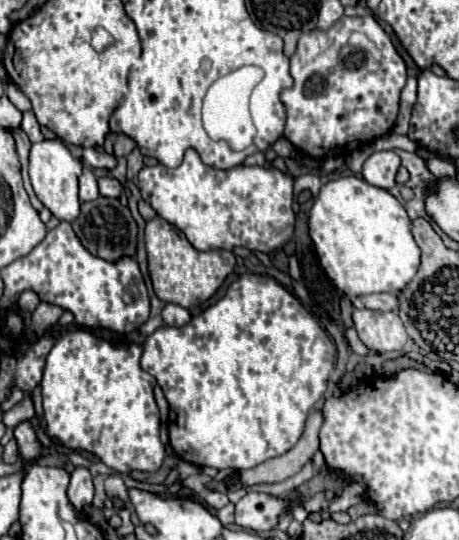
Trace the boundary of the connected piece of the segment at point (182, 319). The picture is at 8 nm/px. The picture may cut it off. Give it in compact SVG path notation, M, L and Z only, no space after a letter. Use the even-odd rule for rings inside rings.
M165 304L161 316L167 326L185 326L191 320L189 310L183 306L177 306L177 304Z

